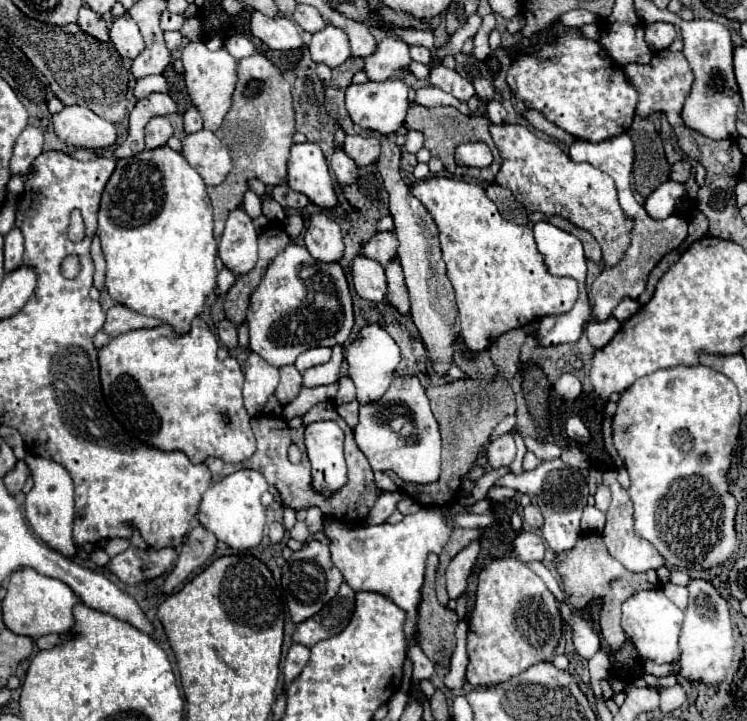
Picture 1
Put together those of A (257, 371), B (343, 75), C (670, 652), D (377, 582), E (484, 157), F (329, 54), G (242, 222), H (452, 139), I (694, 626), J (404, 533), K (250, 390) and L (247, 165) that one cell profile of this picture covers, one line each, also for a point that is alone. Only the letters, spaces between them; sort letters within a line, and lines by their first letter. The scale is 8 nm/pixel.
A K
B
C
D J
E
F
G
H
I
L

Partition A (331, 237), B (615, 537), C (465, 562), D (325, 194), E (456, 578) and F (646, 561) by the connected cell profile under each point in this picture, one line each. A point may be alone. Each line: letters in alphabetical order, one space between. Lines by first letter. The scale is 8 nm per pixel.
A
B F
C E
D

